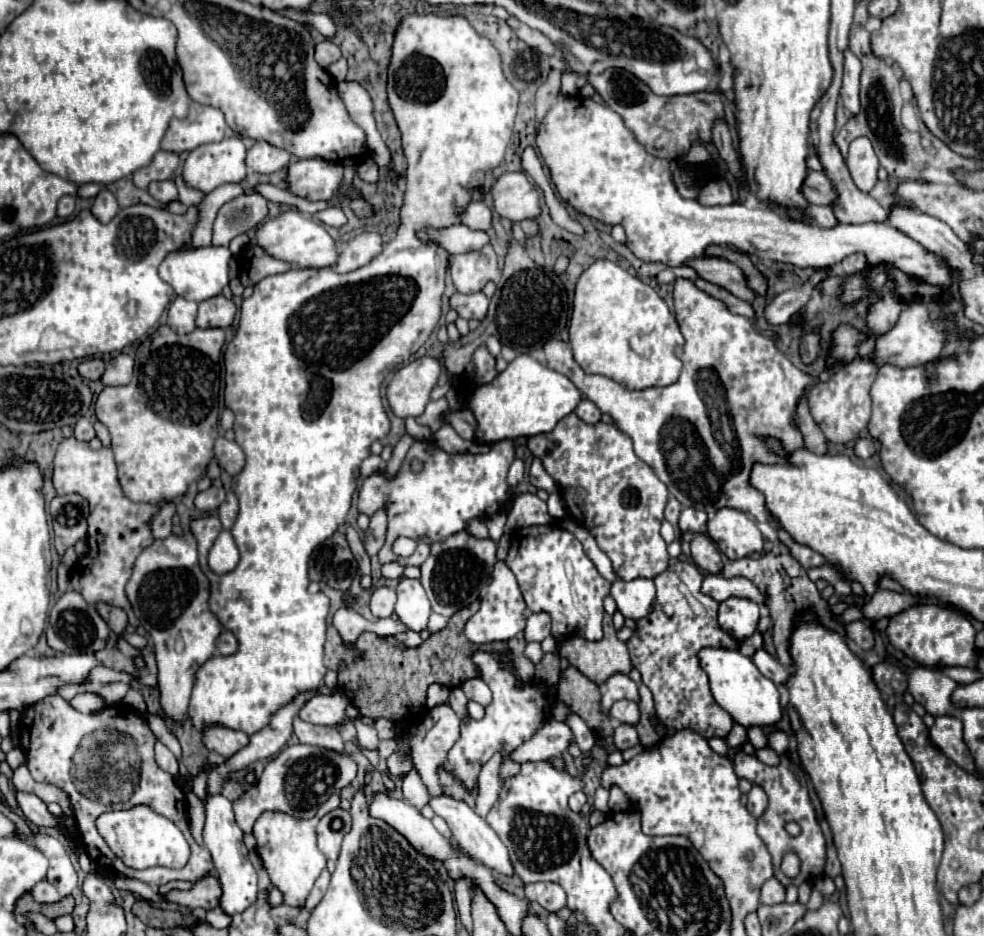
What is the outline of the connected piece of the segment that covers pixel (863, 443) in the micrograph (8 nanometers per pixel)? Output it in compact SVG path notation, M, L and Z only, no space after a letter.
M861 438L861 440L857 440L857 444L855 444L855 454L857 454L859 458L867 460L867 458L871 458L875 452L877 452L877 448L875 448L875 444L873 444L871 438Z

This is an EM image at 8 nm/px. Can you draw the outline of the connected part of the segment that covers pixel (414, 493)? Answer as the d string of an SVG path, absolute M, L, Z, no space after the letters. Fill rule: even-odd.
M503 440L493 444L493 448L487 454L449 454L437 448L433 442L417 442L409 450L397 476L389 478L381 470L377 470L369 478L365 478L359 490L359 502L357 502L359 512L373 516L377 510L385 510L389 518L387 542L379 550L379 562L381 564L399 562L403 566L421 566L427 560L431 546L419 544L411 556L401 558L393 554L395 538L407 536L417 540L421 536L427 536L433 542L443 542L449 536L465 530L469 520L473 518L487 520L489 516L499 512L509 494L507 470L513 460L515 460L513 440ZM413 458L423 460L425 466L421 474L413 474L409 470L409 460Z

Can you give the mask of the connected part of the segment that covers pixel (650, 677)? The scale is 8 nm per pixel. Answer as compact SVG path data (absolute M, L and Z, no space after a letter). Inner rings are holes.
M677 560L663 574L655 576L653 582L657 586L655 606L649 616L637 622L637 630L627 646L633 666L641 672L643 684L653 692L657 720L673 730L691 728L705 738L723 738L733 728L733 718L713 700L697 652L703 646L735 650L739 642L717 626L715 600L701 592L703 576L693 562Z

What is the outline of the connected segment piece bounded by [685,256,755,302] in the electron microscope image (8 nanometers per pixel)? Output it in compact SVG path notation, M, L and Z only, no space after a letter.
M701 256L701 258L689 260L685 266L693 268L699 278L703 278L703 280L719 286L719 288L725 288L727 292L731 292L733 296L737 296L737 298L741 298L741 300L751 302L753 296L755 296L755 294L747 288L745 278L743 278L743 272L741 272L735 264L731 264L729 260Z

